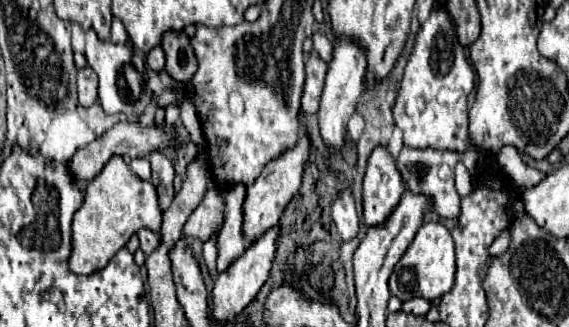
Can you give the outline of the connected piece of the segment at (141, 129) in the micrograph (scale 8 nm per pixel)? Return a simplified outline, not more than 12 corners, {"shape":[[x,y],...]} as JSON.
{"shape":[[119,122],[69,160],[77,184],[93,180],[111,156],[147,156],[175,132]]}

